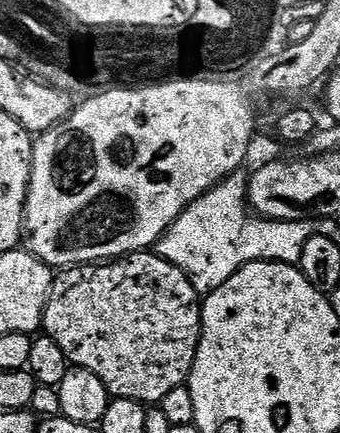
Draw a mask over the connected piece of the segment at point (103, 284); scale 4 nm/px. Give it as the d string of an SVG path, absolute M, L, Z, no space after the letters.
M151 250L132 252L130 256L120 256L119 259L110 262L72 266L60 271L51 281L51 293L43 311L42 331L49 338L53 338L53 342L57 342L57 346L61 346L61 350L65 350L68 365L89 370L89 374L97 374L97 378L101 378L101 382L105 382L108 393L112 397L120 400L136 400L144 406L158 405L160 400L174 388L184 387L188 383L202 329L201 293L191 285L191 279L184 272L177 270L177 266L173 266Z

